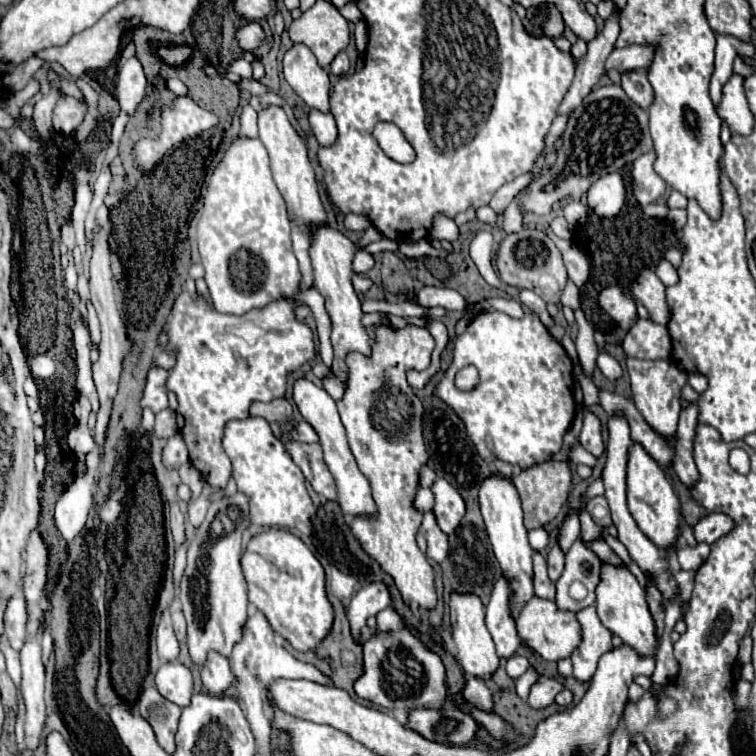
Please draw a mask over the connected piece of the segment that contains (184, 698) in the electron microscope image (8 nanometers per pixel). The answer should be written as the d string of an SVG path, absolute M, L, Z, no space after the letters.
M167 662L159 668L155 676L157 690L177 706L189 706L193 694L193 676L189 668L179 662Z

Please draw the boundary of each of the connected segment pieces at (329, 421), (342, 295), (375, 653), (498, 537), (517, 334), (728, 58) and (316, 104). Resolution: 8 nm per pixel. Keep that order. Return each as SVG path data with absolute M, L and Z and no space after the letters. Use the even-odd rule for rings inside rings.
M299 378L293 386L293 398L295 404L299 408L299 412L303 414L303 418L317 430L319 438L321 438L321 446L323 446L323 454L325 454L325 462L327 468L331 470L335 484L337 484L337 502L343 510L345 516L367 516L367 518L375 518L377 514L377 506L373 502L371 496L371 486L367 482L367 478L361 474L361 470L357 468L357 462L349 450L347 444L347 436L345 436L345 428L341 424L339 412L337 412L337 404L335 400L319 386L315 386L313 382Z
M323 226L313 232L313 244L311 244L309 254L311 254L311 262L315 270L315 288L323 294L325 308L331 318L331 344L335 352L331 368L345 388L347 388L347 378L349 378L349 370L345 364L347 354L359 352L363 356L371 356L371 346L373 346L367 334L367 328L361 324L361 318L363 318L361 300L351 286L351 276L353 276L351 260L355 252L357 252L355 244L349 238L345 238L341 232L333 230L331 226Z
M407 628L399 632L377 632L363 646L365 674L355 682L357 696L387 710L443 708L447 704L447 680L441 658L429 652Z
M493 474L481 484L479 504L481 504L481 514L485 520L485 528L487 528L487 536L489 536L493 554L501 566L503 578L509 580L511 590L513 590L511 600L509 600L509 608L511 608L513 620L517 620L523 606L535 596L535 592L533 592L533 562L531 562L533 550L527 542L527 530L523 526L523 512L521 512L519 494L517 494L511 480L499 478Z
M481 312L477 314L467 330L457 338L453 348L453 360L449 368L443 372L443 378L435 386L433 392L445 404L449 404L455 414L463 420L467 436L475 448L475 452L491 462L499 458L507 464L517 464L521 468L531 468L539 462L549 460L563 446L563 436L571 426L575 414L575 398L573 398L573 366L571 358L563 350L563 346L547 332L539 316L533 312L525 312L525 318L515 320L503 312ZM463 364L473 364L479 370L481 382L471 392L461 392L455 388L453 378L455 372L463 368Z
M717 34L717 50L715 50L715 70L711 74L711 86L709 86L709 94L715 106L719 106L721 102L721 88L723 84L727 84L727 80L733 76L733 60L737 54L743 56L753 56L755 54L755 46L741 42L733 36L721 36Z
M295 44L283 58L283 74L291 88L305 100L309 108L329 112L329 90L331 82L327 72L317 64L313 52Z

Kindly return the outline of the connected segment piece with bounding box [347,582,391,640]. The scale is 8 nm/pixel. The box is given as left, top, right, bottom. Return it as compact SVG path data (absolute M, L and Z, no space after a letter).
M369 584L365 588L361 588L347 610L349 616L349 626L351 626L351 636L355 640L361 638L361 630L367 626L367 618L379 614L381 610L385 610L391 604L391 596L387 592L385 584Z

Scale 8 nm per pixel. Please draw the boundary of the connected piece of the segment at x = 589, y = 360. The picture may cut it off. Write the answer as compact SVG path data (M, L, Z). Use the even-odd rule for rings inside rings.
M581 308L575 310L575 322L579 326L579 332L577 332L577 338L575 338L577 354L579 354L579 360L581 360L583 372L587 376L591 376L591 372L597 366L595 362L597 362L597 354L599 354L599 348L597 348L595 338L593 338L593 326L585 320L585 314L583 314Z

